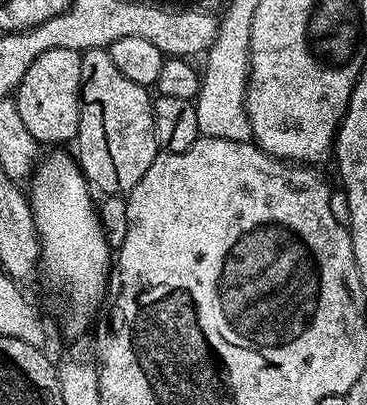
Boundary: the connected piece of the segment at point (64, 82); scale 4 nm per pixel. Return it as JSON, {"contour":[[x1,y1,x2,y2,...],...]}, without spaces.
{"contour":[[64,47,44,51,44,55,28,67,18,85,16,104,20,120,28,127,28,135,32,135,39,146,62,147,65,141,73,142,78,136,82,114,82,53]]}

